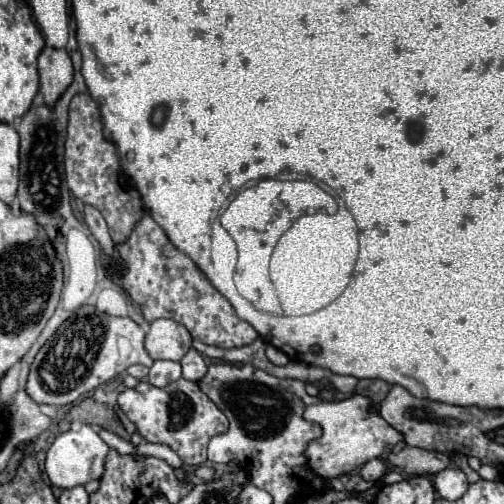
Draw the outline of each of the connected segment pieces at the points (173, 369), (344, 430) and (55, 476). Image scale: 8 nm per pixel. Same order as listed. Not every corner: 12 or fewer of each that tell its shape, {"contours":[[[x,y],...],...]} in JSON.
{"contours":[[[157,360],[149,382],[163,388],[181,378],[179,362]],[[371,398],[307,406],[323,436],[309,468],[327,480],[403,440]],[[59,406],[45,472],[57,488],[99,480],[109,446],[97,424],[67,420]]]}

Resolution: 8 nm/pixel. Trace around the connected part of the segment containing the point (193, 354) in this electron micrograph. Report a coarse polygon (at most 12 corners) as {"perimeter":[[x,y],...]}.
{"perimeter":[[195,348],[183,356],[183,378],[199,382],[207,364]]}

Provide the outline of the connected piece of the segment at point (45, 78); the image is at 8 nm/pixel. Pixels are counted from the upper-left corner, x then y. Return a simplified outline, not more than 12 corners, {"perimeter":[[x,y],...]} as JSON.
{"perimeter":[[45,46],[39,56],[41,94],[47,106],[73,82],[65,48]]}

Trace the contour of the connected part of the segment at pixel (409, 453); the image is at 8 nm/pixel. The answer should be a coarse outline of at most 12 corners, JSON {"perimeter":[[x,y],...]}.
{"perimeter":[[411,446],[389,462],[407,474],[437,474],[447,454]]}

